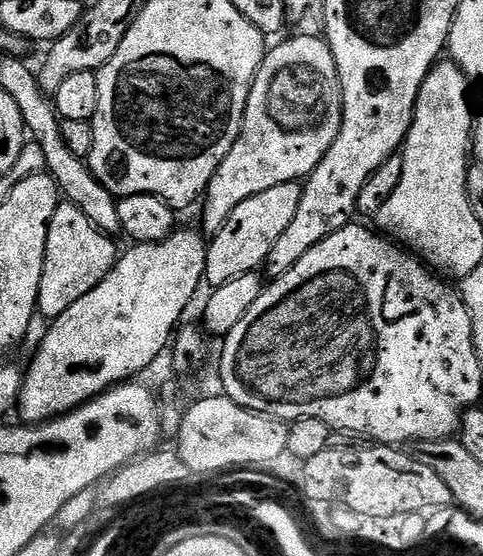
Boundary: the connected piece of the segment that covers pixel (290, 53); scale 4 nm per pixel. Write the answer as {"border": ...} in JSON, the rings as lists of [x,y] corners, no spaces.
{"border":[[[292,37],[264,53],[257,76],[251,82],[241,132],[201,199],[204,235],[221,232],[233,208],[249,200],[249,196],[277,188],[277,184],[306,180],[341,132],[343,89],[333,52],[322,37]]]}

